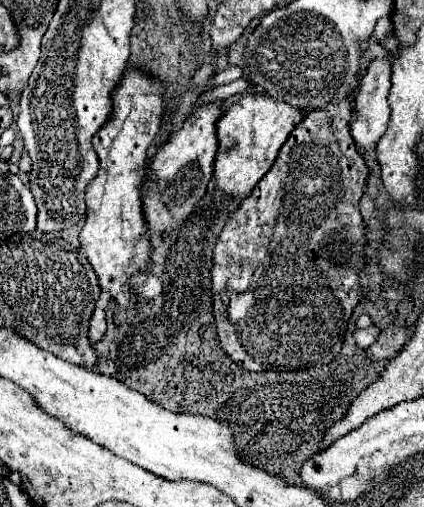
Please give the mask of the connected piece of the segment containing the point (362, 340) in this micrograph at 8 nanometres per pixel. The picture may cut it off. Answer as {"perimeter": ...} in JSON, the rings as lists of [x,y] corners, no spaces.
{"perimeter":[[[371,326],[371,328],[367,328],[367,330],[355,330],[353,332],[353,336],[355,336],[355,342],[357,342],[357,346],[361,346],[361,348],[369,348],[375,340],[377,340],[377,336],[379,336],[379,328],[377,326]]]}

